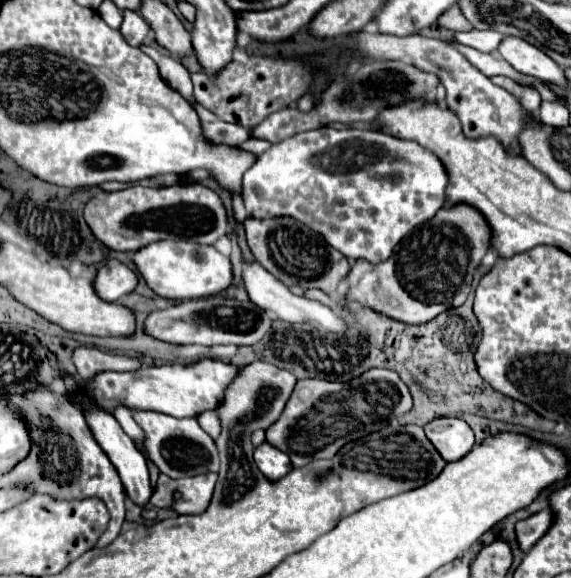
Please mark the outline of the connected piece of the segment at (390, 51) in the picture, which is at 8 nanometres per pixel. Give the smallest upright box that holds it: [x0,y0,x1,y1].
[350,31,528,153]

